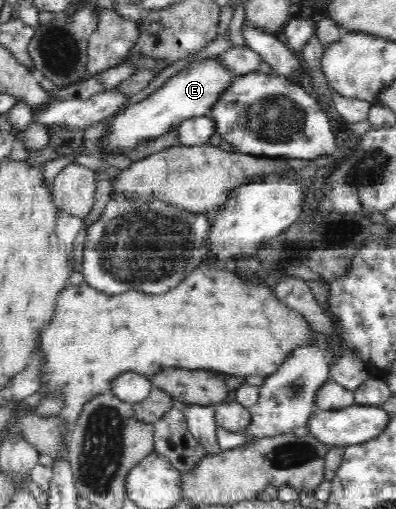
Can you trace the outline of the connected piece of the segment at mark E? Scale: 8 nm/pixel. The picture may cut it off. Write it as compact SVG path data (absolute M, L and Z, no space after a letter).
M216 57L205 58L201 62L191 63L183 71L169 78L159 89L156 89L147 99L119 113L113 123L111 123L111 133L103 139L105 149L113 153L123 153L125 151L145 143L146 139L156 138L167 134L175 129L183 121L197 118L209 117L211 107L219 99L219 95L224 89L231 85L235 76L231 71L222 67L221 61L216 61Z

